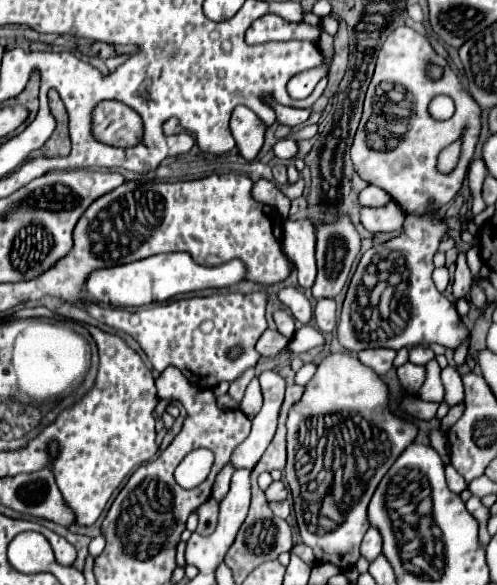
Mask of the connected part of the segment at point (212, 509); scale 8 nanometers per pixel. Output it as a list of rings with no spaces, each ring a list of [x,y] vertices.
[[[209,498],[197,508],[197,516],[199,516],[197,534],[207,536],[217,528],[217,512],[219,512],[219,502],[215,502],[213,498]]]

